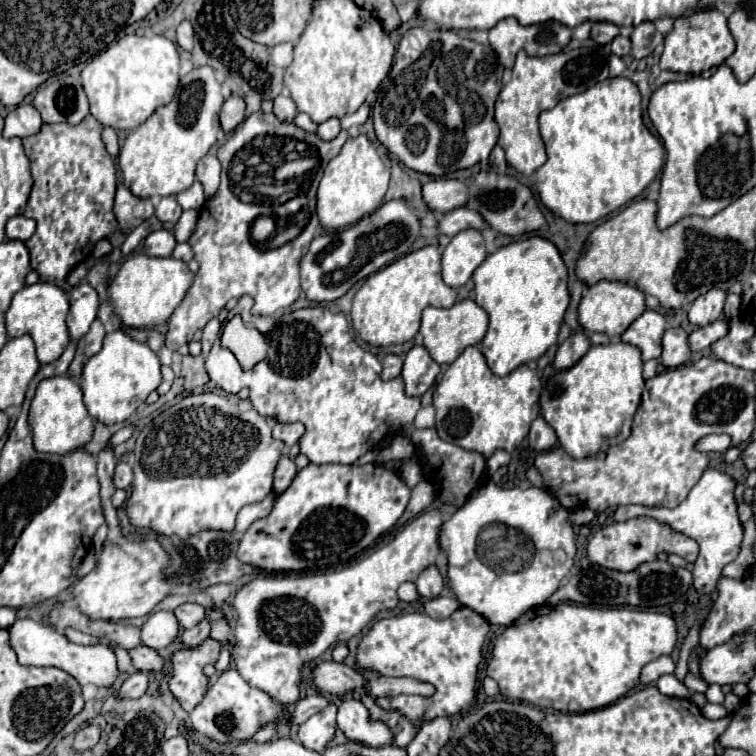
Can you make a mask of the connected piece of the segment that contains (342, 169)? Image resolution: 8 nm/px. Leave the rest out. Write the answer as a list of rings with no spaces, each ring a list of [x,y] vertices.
[[[364,134],[348,138],[340,154],[328,162],[318,186],[316,212],[320,224],[330,230],[356,224],[356,220],[368,216],[368,212],[374,212],[382,204],[382,198],[388,190],[388,182],[390,182],[390,168],[386,168],[374,144]]]

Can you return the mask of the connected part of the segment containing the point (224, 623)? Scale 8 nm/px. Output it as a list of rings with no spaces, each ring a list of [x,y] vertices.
[[[206,608],[206,618],[208,618],[210,624],[212,624],[210,636],[212,636],[216,642],[220,642],[222,646],[226,646],[228,640],[230,640],[230,636],[232,636],[228,618],[222,614],[222,610],[216,610],[216,608]]]

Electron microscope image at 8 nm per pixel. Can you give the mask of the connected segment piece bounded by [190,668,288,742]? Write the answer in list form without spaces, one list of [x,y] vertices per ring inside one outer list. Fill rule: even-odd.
[[[236,668],[224,670],[220,678],[208,688],[204,700],[192,710],[190,720],[198,734],[208,736],[216,742],[228,742],[228,740],[250,740],[256,728],[260,724],[266,724],[268,720],[284,720],[288,716],[282,712],[282,706],[276,704],[268,694],[260,692],[258,688],[252,688],[246,684],[246,680],[238,674]]]

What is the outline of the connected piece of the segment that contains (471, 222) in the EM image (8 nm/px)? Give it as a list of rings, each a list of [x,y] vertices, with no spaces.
[[[464,206],[442,214],[442,218],[438,220],[438,230],[440,230],[440,234],[446,234],[446,236],[454,236],[456,232],[462,232],[466,228],[484,230],[486,224],[484,224],[484,218],[478,212],[472,212]]]

